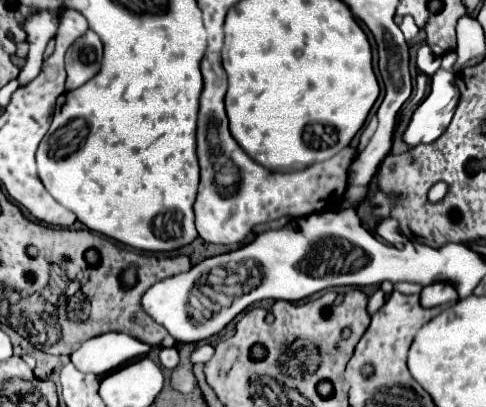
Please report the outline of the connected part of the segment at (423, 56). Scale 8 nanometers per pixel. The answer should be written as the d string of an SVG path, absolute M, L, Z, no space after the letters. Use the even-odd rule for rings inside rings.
M424 43L418 49L416 57L416 65L419 71L432 77L438 69L440 69L440 57L436 57L430 47Z

